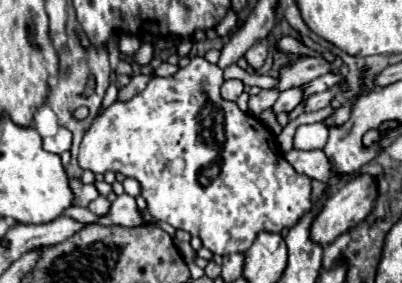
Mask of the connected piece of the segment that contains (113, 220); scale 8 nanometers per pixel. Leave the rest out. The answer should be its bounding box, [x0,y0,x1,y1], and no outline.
[96,194,144,228]

